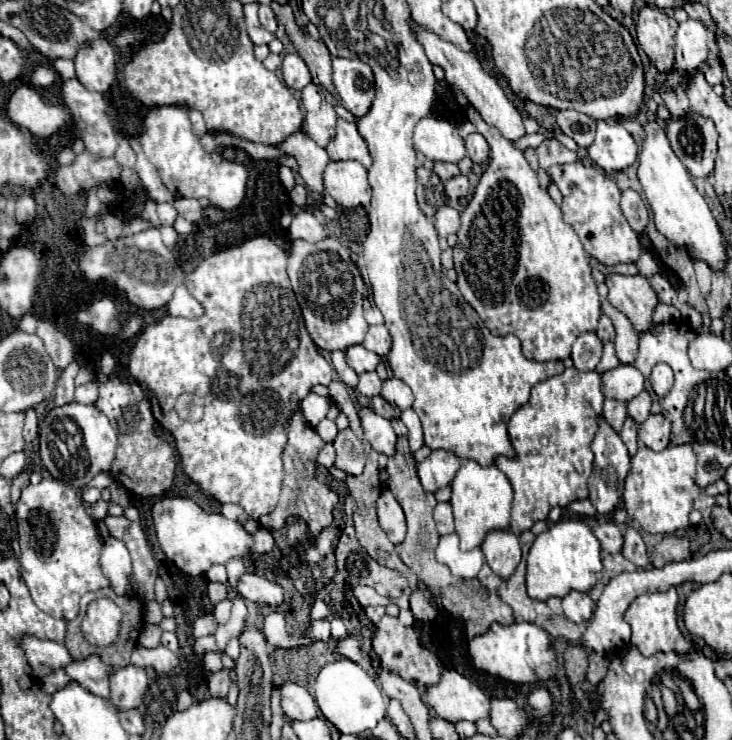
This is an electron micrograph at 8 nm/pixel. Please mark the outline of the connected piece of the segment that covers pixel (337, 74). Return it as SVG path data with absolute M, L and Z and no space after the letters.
M332 59L332 81L340 103L356 117L364 117L374 99L374 75L368 63L360 59Z

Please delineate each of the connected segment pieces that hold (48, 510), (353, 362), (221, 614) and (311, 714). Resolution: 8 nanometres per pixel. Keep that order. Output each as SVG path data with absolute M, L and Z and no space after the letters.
M42 479L38 485L28 485L20 501L16 503L16 521L18 521L18 535L20 535L20 565L22 565L22 579L26 581L34 603L48 615L56 619L74 619L78 615L80 597L88 591L96 591L108 587L110 581L104 577L98 565L102 539L96 535L94 519L86 513L76 489L64 485L58 479Z
M352 345L346 349L346 361L360 375L364 371L374 371L376 365L382 361L382 357L364 349L362 345Z
M226 599L226 601L220 601L220 603L216 605L214 617L216 617L218 625L222 625L222 623L226 623L226 621L230 619L230 607L232 607L232 603L230 603L228 599Z
M296 683L282 685L282 709L290 721L308 721L318 717L318 705L314 697Z

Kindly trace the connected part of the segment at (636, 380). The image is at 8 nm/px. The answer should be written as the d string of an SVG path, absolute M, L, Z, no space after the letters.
M618 365L608 373L602 373L602 393L616 401L628 403L644 391L644 375L634 365Z

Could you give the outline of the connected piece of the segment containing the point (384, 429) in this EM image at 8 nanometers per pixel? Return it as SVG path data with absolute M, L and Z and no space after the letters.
M360 409L360 421L364 427L364 437L370 441L374 451L392 457L396 453L396 433L388 419L380 417L372 409Z

